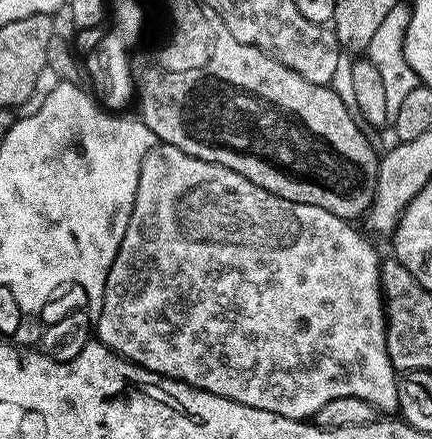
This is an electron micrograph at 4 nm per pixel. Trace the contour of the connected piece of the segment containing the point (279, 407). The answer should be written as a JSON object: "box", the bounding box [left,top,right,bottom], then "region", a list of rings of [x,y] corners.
{"box":[95,144,400,421],"region":[[[157,144],[142,163],[134,211],[130,215],[122,247],[118,247],[114,263],[106,275],[102,311],[95,319],[95,336],[127,361],[154,371],[159,377],[185,381],[196,389],[246,403],[246,407],[274,411],[274,415],[286,415],[299,421],[312,419],[319,409],[330,403],[330,399],[343,397],[362,399],[378,411],[384,412],[385,409],[388,412],[385,414],[395,414],[400,408],[400,381],[386,347],[388,318],[384,312],[384,294],[380,284],[382,257],[367,241],[369,238],[363,232],[360,234],[356,227],[353,222],[343,221],[338,215],[330,215],[330,211],[322,207],[282,199],[218,163],[186,155],[186,151],[173,145]]]}

